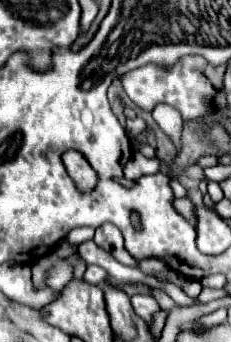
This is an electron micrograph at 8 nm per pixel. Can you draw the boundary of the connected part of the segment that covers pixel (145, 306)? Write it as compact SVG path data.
M132 298L132 306L134 306L136 310L140 310L138 316L140 316L142 320L146 320L146 322L150 322L152 314L160 310L160 308L158 308L158 302L156 302L154 298Z

